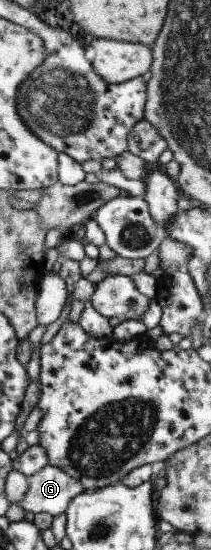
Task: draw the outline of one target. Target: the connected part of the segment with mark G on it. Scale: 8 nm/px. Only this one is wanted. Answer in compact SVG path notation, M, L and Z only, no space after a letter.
M46 464L29 475L29 486L18 506L30 513L46 512L50 515L62 513L68 502L84 491L76 479L66 475L59 467Z

